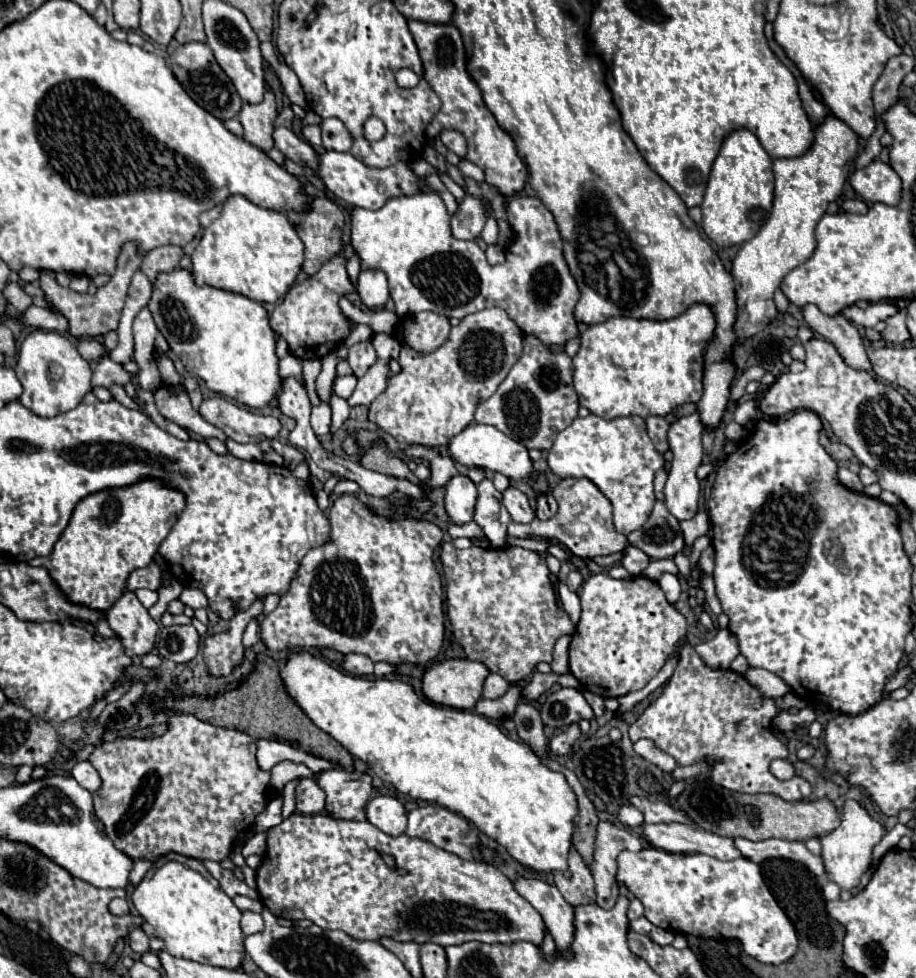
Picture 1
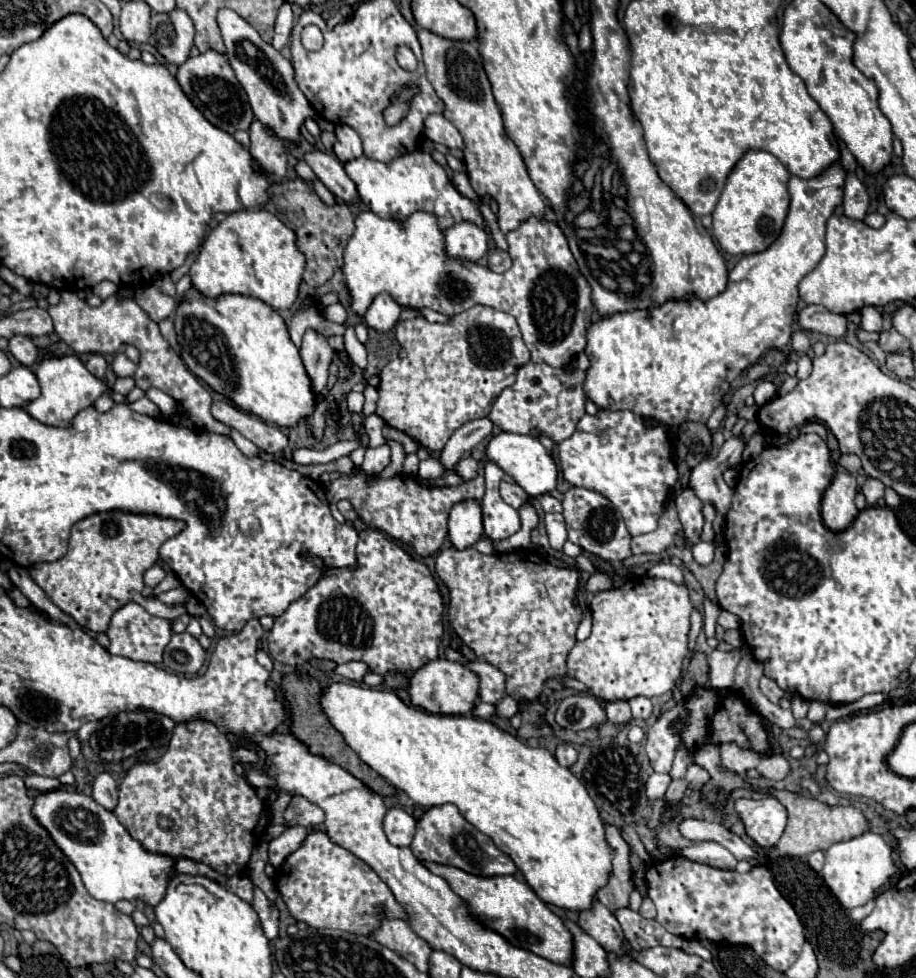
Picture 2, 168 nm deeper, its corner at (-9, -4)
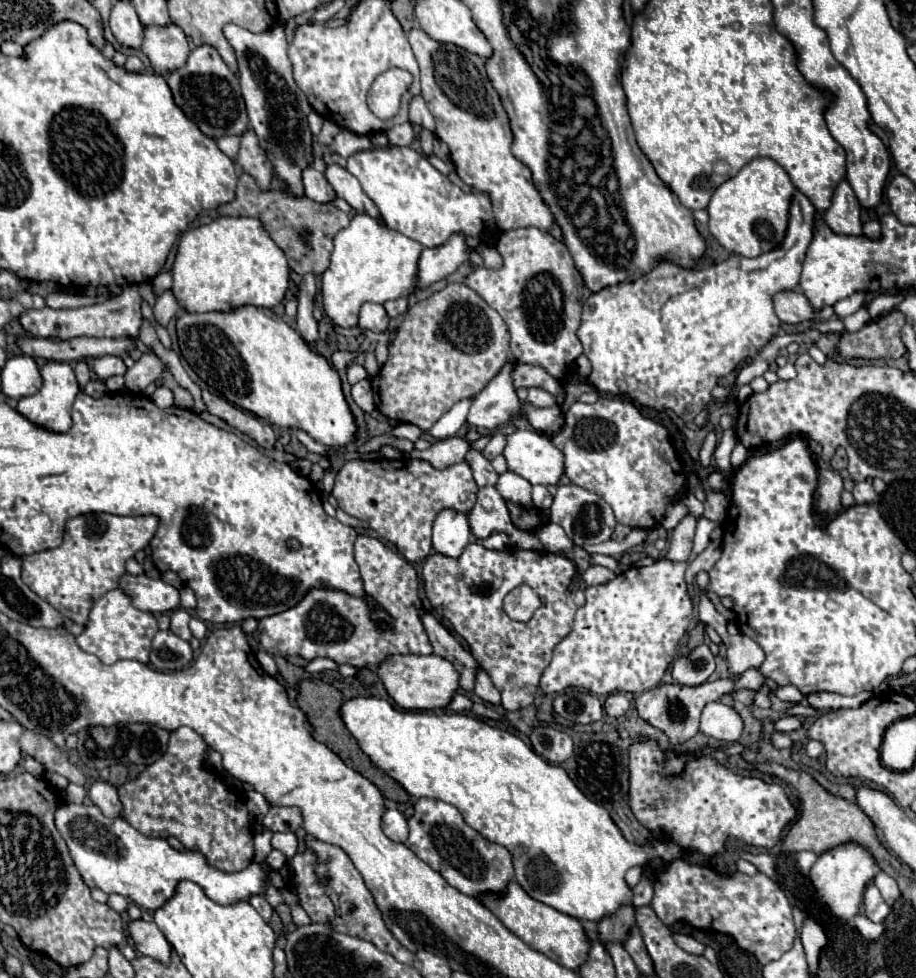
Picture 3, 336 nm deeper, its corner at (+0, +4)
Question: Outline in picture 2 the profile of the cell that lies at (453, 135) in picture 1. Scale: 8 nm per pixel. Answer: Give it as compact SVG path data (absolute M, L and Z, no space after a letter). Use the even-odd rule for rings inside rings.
M429 115L425 119L425 135L435 143L441 143L449 149L463 149L461 133L443 117L443 115Z

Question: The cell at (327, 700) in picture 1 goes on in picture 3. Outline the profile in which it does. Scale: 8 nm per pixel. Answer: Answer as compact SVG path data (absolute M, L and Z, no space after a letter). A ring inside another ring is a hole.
M364 697L348 699L348 701L344 701L344 707L340 709L340 713L344 715L344 723L346 723L348 731L356 737L356 741L358 741L360 747L362 747L362 751L372 759L372 763L376 763L382 771L386 771L392 779L396 779L414 799L430 797L430 799L440 799L440 801L444 801L444 803L454 805L454 807L462 813L464 821L466 821L472 829L476 829L476 831L478 831L480 835L484 835L488 841L498 843L498 845L504 845L504 847L510 851L510 855L512 855L512 859L514 859L514 871L516 871L516 881L518 881L518 885L520 885L532 899L536 899L536 901L540 901L540 903L544 903L544 905L548 905L548 907L552 907L552 909L556 909L556 911L560 911L560 913L564 913L564 915L570 915L570 917L582 919L582 921L596 921L596 923L602 921L602 919L606 919L606 917L610 917L610 915L614 915L622 905L632 905L632 889L630 889L630 885L628 885L626 879L624 879L624 875L626 875L626 871L628 871L630 867L640 865L640 863L646 863L646 861L650 861L652 857L662 857L664 861L674 861L674 859L682 857L682 853L684 853L680 847L676 847L676 843L670 843L670 841L668 841L668 843L662 841L662 843L658 843L656 847L650 847L650 845L646 845L646 847L630 845L630 843L624 839L622 831L620 831L620 829L616 827L616 823L612 821L610 813L608 813L604 807L592 803L592 801L572 783L572 779L568 779L568 773L566 773L560 765L552 765L552 763L544 761L542 757L538 757L520 737L516 737L516 735L512 735L512 733L508 733L508 731L500 731L500 729L496 729L496 727L490 727L490 725L486 725L484 721L480 721L480 719L476 719L476 717L472 717L472 715L466 715L466 713L446 713L446 711L440 711L440 713L402 711L402 709L392 707L388 701L376 699L376 697L368 697L368 699L364 699Z

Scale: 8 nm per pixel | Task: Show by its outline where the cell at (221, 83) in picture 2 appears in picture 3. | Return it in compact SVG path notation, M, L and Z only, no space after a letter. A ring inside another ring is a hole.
M210 45L196 47L186 65L166 77L172 89L174 103L184 111L184 115L210 139L220 139L224 135L242 135L248 129L248 115L244 99L240 95L240 83L236 75L222 61L220 53Z

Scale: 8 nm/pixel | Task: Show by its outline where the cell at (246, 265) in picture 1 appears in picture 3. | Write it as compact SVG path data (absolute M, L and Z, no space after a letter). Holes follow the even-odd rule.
M218 217L210 225L188 229L180 237L172 263L172 293L188 313L232 311L244 305L272 309L286 295L288 271L284 253L268 239L258 219Z

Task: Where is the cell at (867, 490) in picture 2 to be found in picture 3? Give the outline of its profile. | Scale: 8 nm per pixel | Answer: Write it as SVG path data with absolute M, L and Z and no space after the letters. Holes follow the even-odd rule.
M862 481L862 483L856 483L854 491L852 491L856 503L874 503L878 499L874 487L870 481Z

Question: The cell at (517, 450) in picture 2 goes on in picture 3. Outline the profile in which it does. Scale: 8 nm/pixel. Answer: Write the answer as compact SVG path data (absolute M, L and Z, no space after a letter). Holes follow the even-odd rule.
M518 429L508 437L504 457L508 469L532 485L558 485L564 475L564 453L546 435L530 429Z

